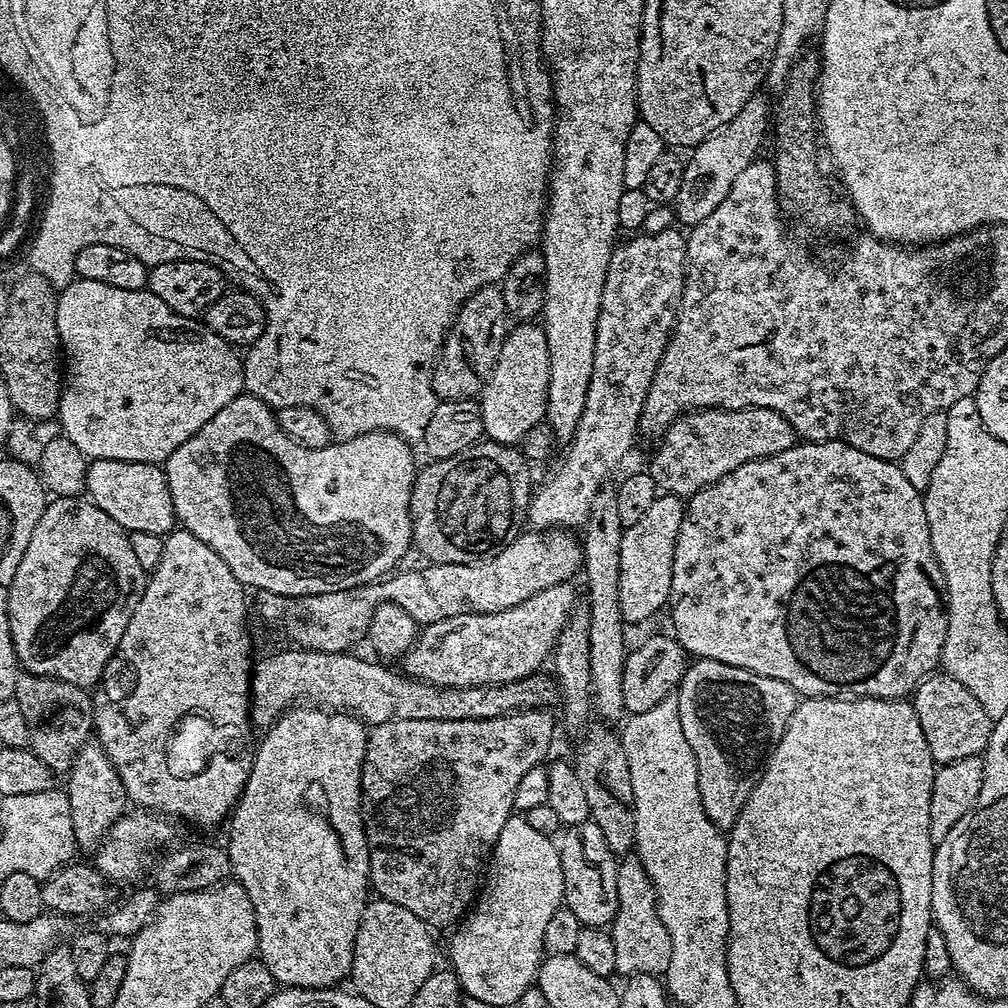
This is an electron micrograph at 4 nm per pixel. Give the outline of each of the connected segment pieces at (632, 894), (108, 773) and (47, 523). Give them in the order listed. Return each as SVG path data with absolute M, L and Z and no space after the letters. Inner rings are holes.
M632 854L617 863L618 910L612 919L610 931L614 938L616 972L621 977L658 976L663 977L670 966L670 934L662 926L662 918L656 909L656 891L642 866Z
M89 742L80 747L80 753L68 769L66 779L70 822L74 822L76 847L81 853L95 853L114 822L118 822L121 816L129 811L130 801L122 786L122 778L118 778L118 770L114 770L104 747L99 742Z
M57 496L49 499L42 510L42 518L38 518L38 526L34 526L34 534L30 534L30 542L26 546L26 554L22 554L22 562L18 562L18 571L14 574L8 589L8 617L10 618L10 638L14 642L16 656L20 660L20 667L25 672L32 672L36 676L49 676L62 682L70 682L74 686L85 690L100 683L101 676L109 671L108 664L117 655L122 634L126 634L126 626L130 622L130 614L134 614L134 606L144 593L148 585L149 573L142 570L142 565L134 558L134 549L130 546L130 538L106 510L98 510L98 506L87 498L80 496Z

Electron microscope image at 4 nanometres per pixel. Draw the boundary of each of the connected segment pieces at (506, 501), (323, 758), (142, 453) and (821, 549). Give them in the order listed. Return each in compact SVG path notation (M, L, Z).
M487 438L481 439L480 443L470 446L466 450L462 450L462 454L454 454L454 458L442 458L441 460L433 460L425 463L416 473L416 481L412 487L412 543L415 551L419 555L425 556L433 564L473 564L474 562L482 562L486 558L494 558L494 554L498 554L506 546L510 546L510 542L514 542L514 538L525 531L526 521L528 518L528 504L532 500L534 491L534 479L532 480L533 469L530 462L524 456L523 451L519 447L510 444L499 444Z
M293 706L279 716L263 733L264 741L259 741L252 757L252 769L244 787L244 793L230 813L228 828L228 862L233 877L250 894L250 902L256 915L256 939L258 941L258 959L270 970L277 985L289 988L330 988L349 979L354 958L356 935L360 929L360 918L370 899L370 858L368 857L368 839L364 833L364 814L360 807L360 779L364 755L368 745L369 729L363 720L342 712L333 712L315 706Z
M73 279L71 284L59 289L56 298L56 321L62 349L62 387L58 413L60 431L67 440L74 442L74 446L78 446L78 450L82 450L84 456L92 460L125 460L163 465L164 461L170 458L170 454L174 454L178 446L198 434L198 430L202 430L202 426L206 426L206 422L210 422L210 418L214 418L214 414L218 414L222 406L234 402L234 398L244 392L244 362L241 353L236 353L239 351L233 345L218 338L218 334L211 332L199 319L170 310L170 306L166 306L162 298L147 290L118 290L118 286L106 286L106 282Z
M817 440L817 441L815 441L815 442L797 442L797 444L796 444L796 445L794 445L794 446L793 446L793 447L792 447L792 448L791 448L791 449L790 449L790 450L782 450L782 454L774 454L774 455L773 455L773 456L771 456L771 457L770 457L770 458L762 458L762 459L761 459L761 460L755 460L755 461L754 461L754 462L746 462L746 463L745 463L745 464L743 464L743 465L742 465L742 466L738 466L738 470L730 470L730 474L726 474L726 478L718 478L718 482L714 482L714 483L713 483L713 484L711 484L711 485L710 485L710 486L706 486L706 487L705 487L705 488L703 488L703 489L702 489L702 490L698 490L698 491L697 491L697 492L696 492L696 493L695 493L695 494L694 494L694 495L693 495L693 496L689 496L689 497L687 497L687 500L686 500L686 507L685 507L685 510L684 510L684 517L683 517L683 518L682 518L682 526L681 526L681 527L680 527L680 529L679 529L679 530L678 530L678 542L677 542L677 543L676 543L676 545L675 545L675 546L674 546L674 570L673 570L673 571L672 571L672 589L671 589L671 590L670 590L670 594L669 594L669 595L668 595L668 604L669 604L669 605L670 605L670 609L671 609L671 608L672 608L672 628L673 628L673 629L672 629L672 628L671 628L671 631L672 631L672 632L673 632L673 633L674 633L674 635L675 635L675 638L676 638L676 641L678 641L678 643L680 643L680 644L681 644L681 646L682 646L682 647L683 647L683 648L684 648L684 650L685 650L685 653L687 653L687 655L688 655L688 656L689 656L689 657L692 657L692 658L699 658L699 659L702 659L702 660L713 660L713 661L714 661L714 662L726 662L726 663L727 663L727 664L729 664L729 665L730 665L730 666L738 666L738 667L739 667L739 668L741 668L741 669L742 669L742 670L750 670L750 671L751 671L751 672L753 672L753 673L754 673L754 674L762 674L762 675L763 675L763 676L765 676L765 677L766 677L766 678L778 678L778 682L786 682L786 683L787 683L787 684L789 684L789 686L790 686L790 687L791 687L791 688L792 688L792 689L794 689L794 691L796 691L796 692L797 692L797 694L799 694L799 695L800 695L800 696L801 696L801 697L804 697L804 698L815 698L815 697L817 697L817 696L838 696L838 697L841 697L841 698L859 698L859 697L862 697L862 696L865 696L865 697L866 697L866 698L874 698L874 699L875 699L875 700L903 700L903 699L905 699L905 698L908 698L908 697L911 697L911 696L912 696L912 695L913 695L913 693L915 693L915 691L916 691L916 687L918 687L918 685L920 685L920 682L921 682L921 680L923 680L923 679L924 679L924 677L925 677L925 676L930 676L930 675L933 675L933 673L935 673L935 672L936 672L936 671L937 671L937 668L938 668L938 665L939 665L939 664L940 664L940 651L941 651L941 650L942 650L942 646L943 646L943 645L944 645L944 639L945 639L945 638L946 638L946 630L947 630L947 629L948 629L948 614L947 614L947 611L946 611L946 604L945 604L945 601L944 601L944 600L943 600L943 599L942 599L942 592L941 592L941 589L940 589L940 588L939 588L939 587L938 587L938 586L940 586L940 585L943 585L943 582L944 582L944 575L943 575L943 574L942 574L942 570L941 570L941 569L940 569L940 567L939 567L939 566L938 566L938 562L937 562L937 561L936 561L936 555L935 555L935 554L934 554L934 550L933 550L933 549L932 549L932 547L931 547L931 546L930 546L930 528L929 528L929 526L928 526L928 523L927 523L927 522L926 522L926 510L925 510L925 509L924 509L924 497L923 497L923 495L922 495L922 492L921 492L921 489L919 489L919 488L915 488L915 487L914 487L914 486L910 486L910 482L909 482L909 480L908 480L908 479L906 479L906 474L902 474L902 470L901 470L901 469L900 469L900 466L899 466L899 463L896 463L896 462L893 462L893 461L890 461L890 460L883 460L883 459L882 459L882 458L874 458L874 454L862 454L862 450L854 450L854 446L850 446L850 445L849 445L849 444L843 444L843 442L842 442L842 441L841 441L841 440Z

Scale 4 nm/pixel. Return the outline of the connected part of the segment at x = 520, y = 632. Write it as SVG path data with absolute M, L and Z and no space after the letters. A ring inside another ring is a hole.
M571 583L555 584L530 598L526 598L524 604L519 604L513 608L507 608L501 612L487 612L486 614L458 614L454 618L442 618L433 624L425 624L419 629L415 642L410 646L410 650L402 657L403 671L414 680L424 680L427 684L433 684L439 688L477 688L478 686L488 686L489 684L510 684L515 680L525 680L528 676L535 676L541 671L543 664L549 663L550 657L556 650L556 643L564 629L568 626L568 621L572 614L572 609L577 607L576 592L572 589Z

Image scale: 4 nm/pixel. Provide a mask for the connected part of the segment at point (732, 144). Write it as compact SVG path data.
M757 94L742 106L742 110L738 110L738 114L734 114L734 118L730 118L730 122L718 126L714 134L691 149L689 156L692 157L687 157L684 177L674 201L676 219L681 225L691 226L714 214L715 208L726 199L726 194L730 194L730 186L734 186L738 174L742 174L742 170L761 155L760 147L763 144L765 147L769 132L770 100L764 94Z

